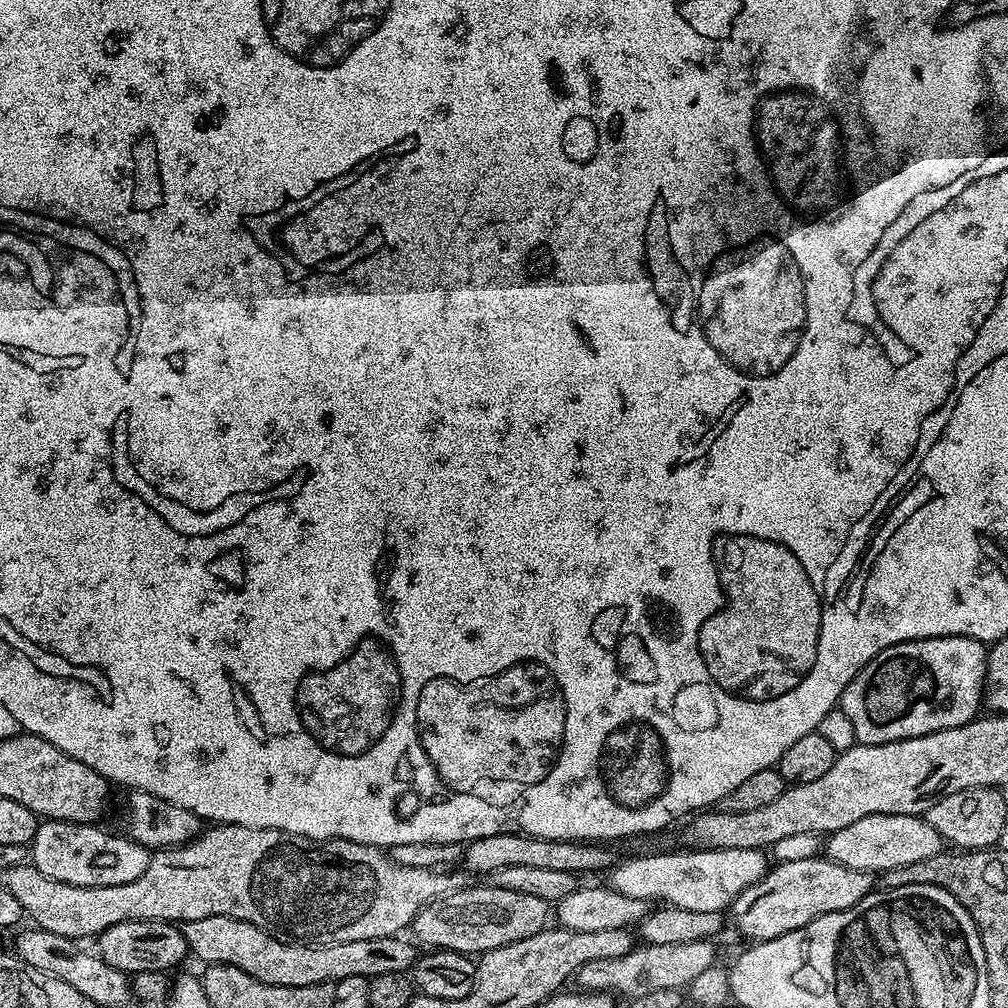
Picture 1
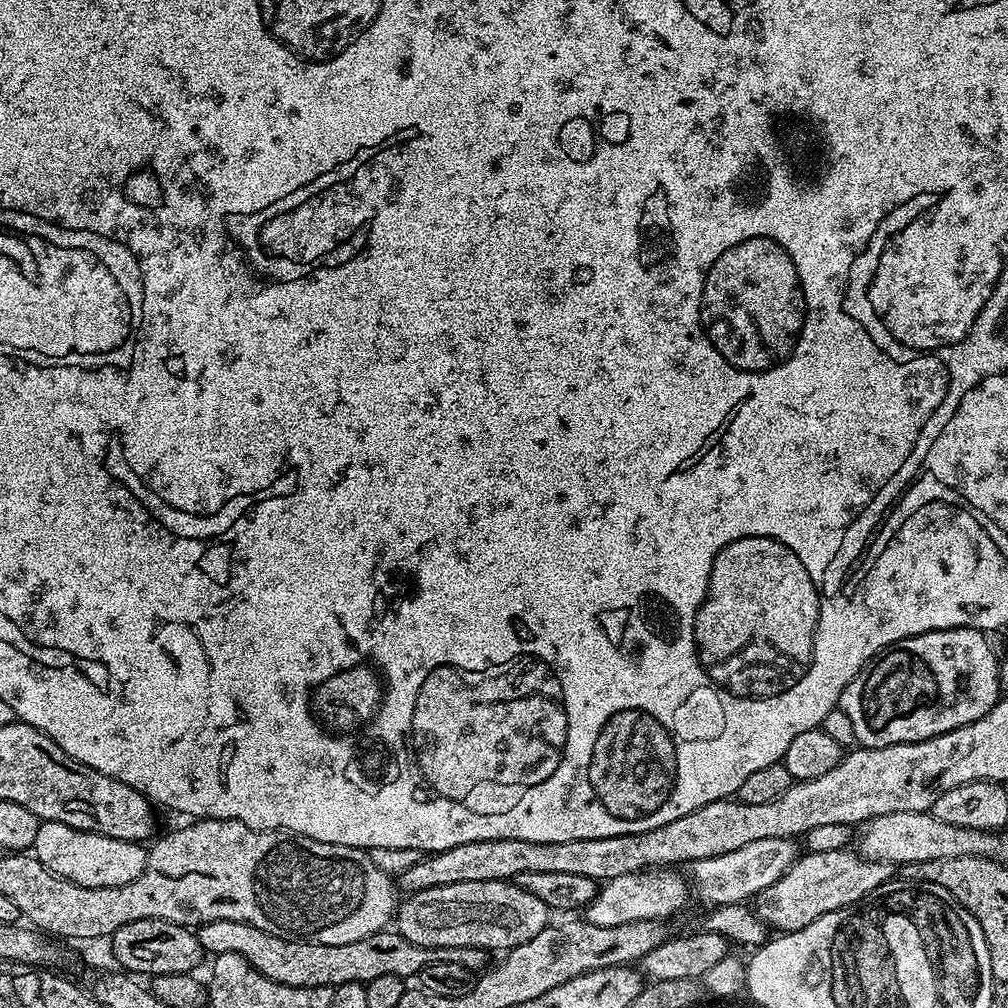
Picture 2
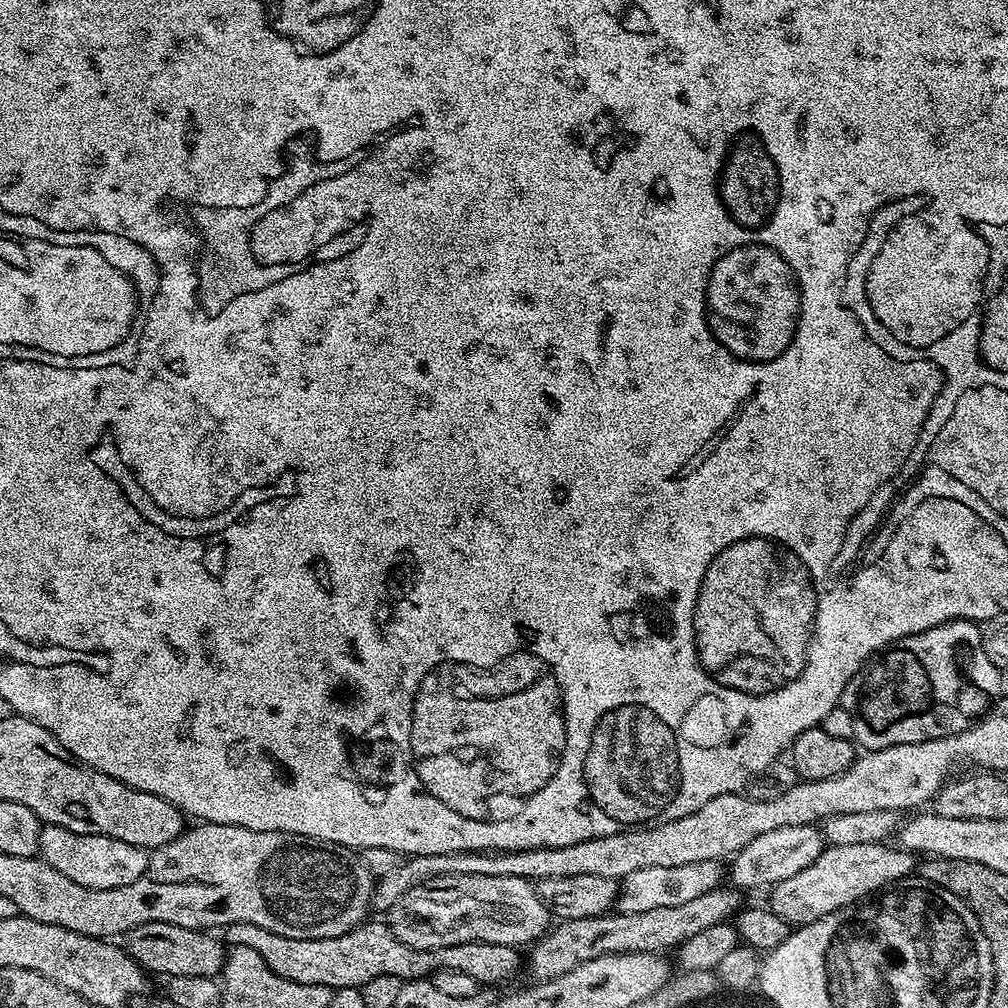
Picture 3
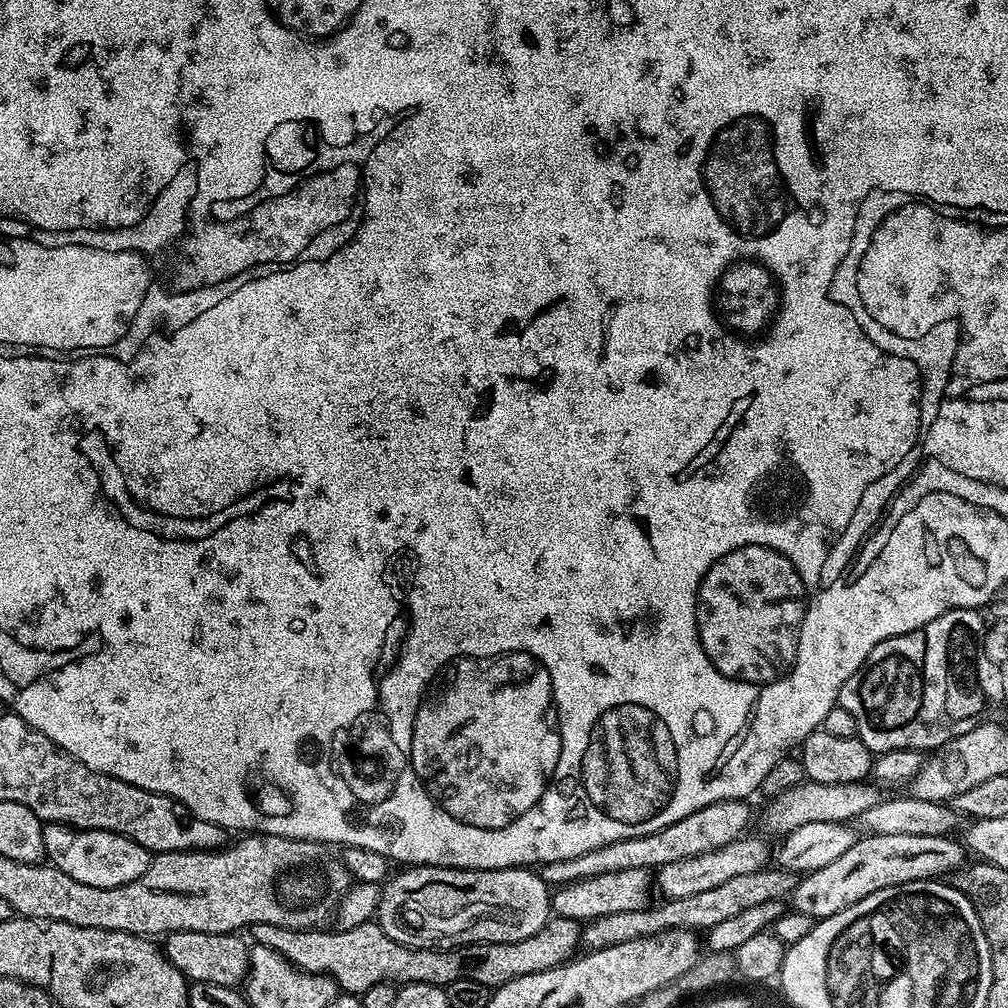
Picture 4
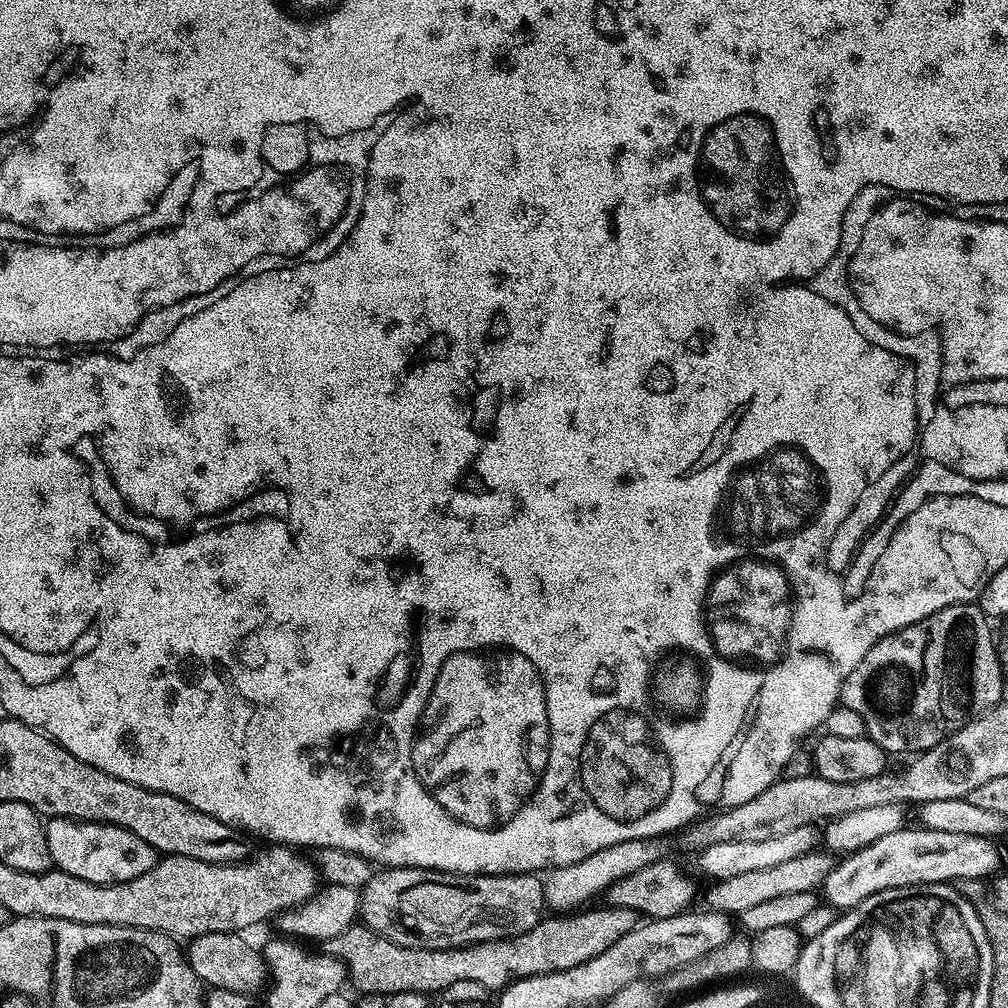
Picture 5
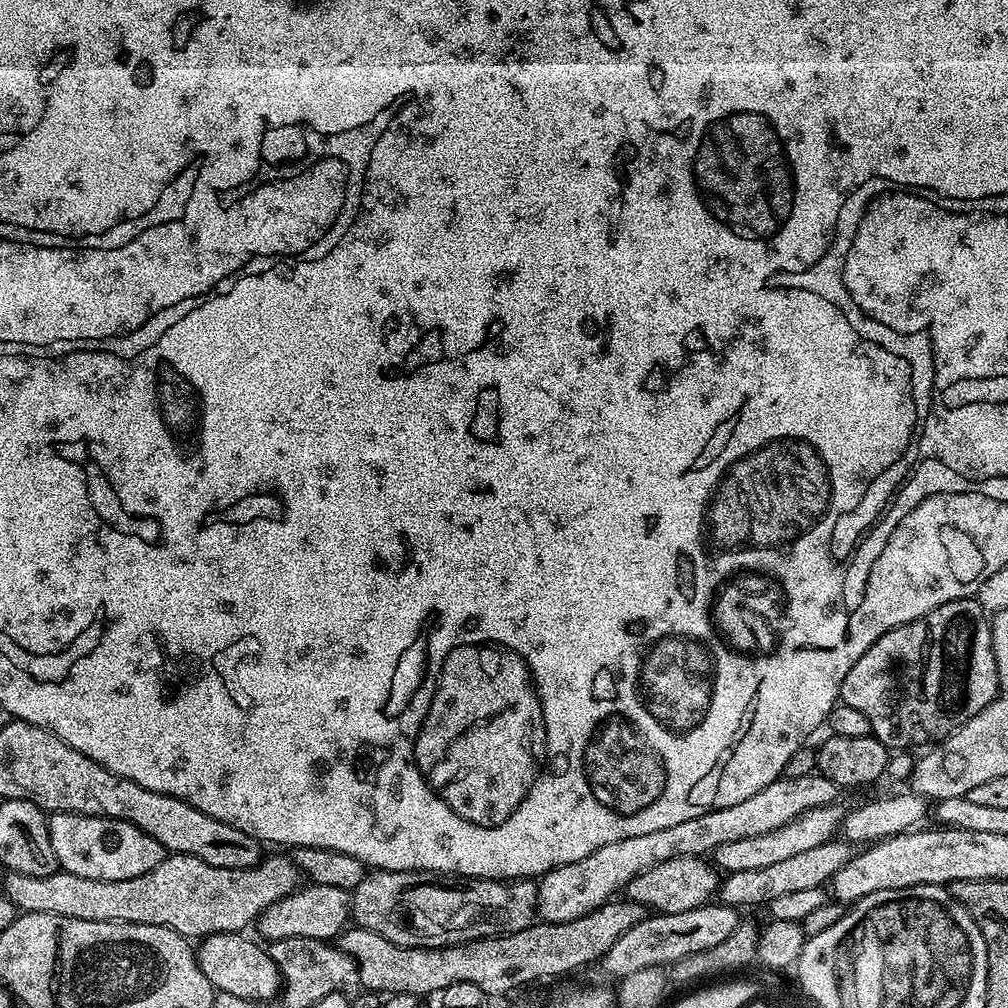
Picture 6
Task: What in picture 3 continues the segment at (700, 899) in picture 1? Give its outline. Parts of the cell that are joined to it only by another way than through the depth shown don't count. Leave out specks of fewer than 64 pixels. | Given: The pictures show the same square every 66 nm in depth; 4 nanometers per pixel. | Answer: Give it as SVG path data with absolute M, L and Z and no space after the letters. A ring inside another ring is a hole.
M810 824L782 826L782 830L770 830L759 838L754 838L750 846L746 846L731 857L731 883L740 890L760 888L763 884L775 886L778 882L791 878L793 874L798 874L798 870L806 870L806 866L810 866L810 862L814 862L825 847L826 841L821 829Z

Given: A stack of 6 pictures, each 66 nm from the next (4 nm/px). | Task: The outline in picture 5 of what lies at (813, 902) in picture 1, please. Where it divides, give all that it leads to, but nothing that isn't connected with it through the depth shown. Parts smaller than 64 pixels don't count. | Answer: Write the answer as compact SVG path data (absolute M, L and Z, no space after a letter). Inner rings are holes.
M905 826L894 834L886 834L886 838L878 838L878 842L870 842L870 846L862 846L862 850L849 852L841 862L833 863L830 874L824 880L822 891L829 905L837 910L847 910L858 906L870 894L878 894L882 890L905 888L915 884L943 884L957 880L978 880L988 878L1001 867L1000 852L987 836L971 836L970 834L942 834L942 830L930 830L919 826Z

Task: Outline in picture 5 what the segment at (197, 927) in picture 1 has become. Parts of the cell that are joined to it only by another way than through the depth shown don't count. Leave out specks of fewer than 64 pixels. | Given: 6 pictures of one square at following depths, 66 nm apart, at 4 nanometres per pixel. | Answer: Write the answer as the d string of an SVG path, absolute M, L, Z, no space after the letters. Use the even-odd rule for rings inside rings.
M603 907L592 908L589 912L576 910L571 914L548 914L533 928L517 936L507 936L501 940L483 940L481 944L465 944L459 948L407 948L390 942L390 938L357 922L342 934L323 941L322 948L327 955L335 956L343 964L347 979L356 987L357 993L382 994L385 998L399 992L439 994L454 982L482 982L482 986L490 990L503 990L522 978L541 976L558 970L570 970L570 966L582 966L582 962L590 962L590 958L598 958L602 950L610 950L610 946L614 946L618 938L630 934L630 930L636 928L638 914L634 910Z

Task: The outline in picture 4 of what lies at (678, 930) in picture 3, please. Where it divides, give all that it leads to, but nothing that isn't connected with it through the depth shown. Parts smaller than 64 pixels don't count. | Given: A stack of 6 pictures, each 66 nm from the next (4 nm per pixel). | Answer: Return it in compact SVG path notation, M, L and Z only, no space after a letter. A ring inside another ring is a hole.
M776 866L767 867L754 874L738 874L738 878L730 878L730 882L721 882L718 886L699 894L690 894L690 898L664 900L647 908L626 910L626 914L606 914L606 918L589 920L582 928L582 944L585 949L595 950L618 946L618 942L634 942L636 938L646 938L675 928L685 928L688 932L707 930L718 926L718 922L735 918L742 914L742 910L750 910L761 902L784 900L796 882L797 877L793 873L785 872Z

